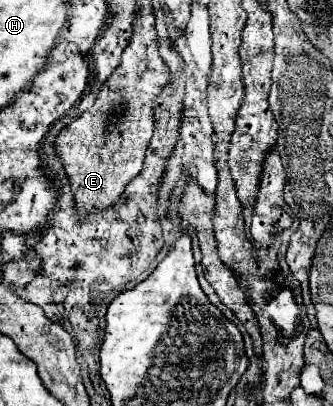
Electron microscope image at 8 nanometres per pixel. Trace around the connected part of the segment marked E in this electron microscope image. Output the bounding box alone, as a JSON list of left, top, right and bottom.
[57,20,169,216]

